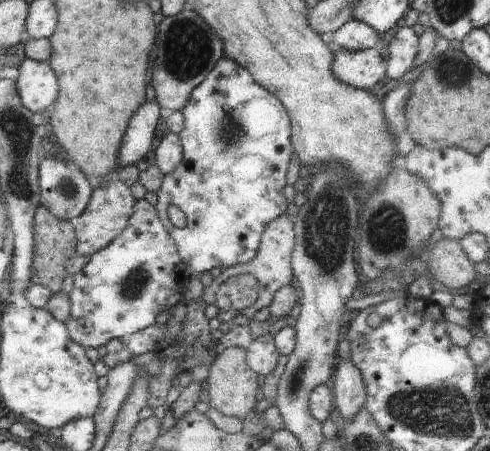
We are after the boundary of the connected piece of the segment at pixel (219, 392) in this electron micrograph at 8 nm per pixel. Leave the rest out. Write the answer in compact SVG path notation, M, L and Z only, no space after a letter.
M239 346L224 349L210 363L209 376L204 381L210 394L209 406L232 417L243 420L257 403L256 391L261 385L260 375L250 369L246 361L246 350Z

